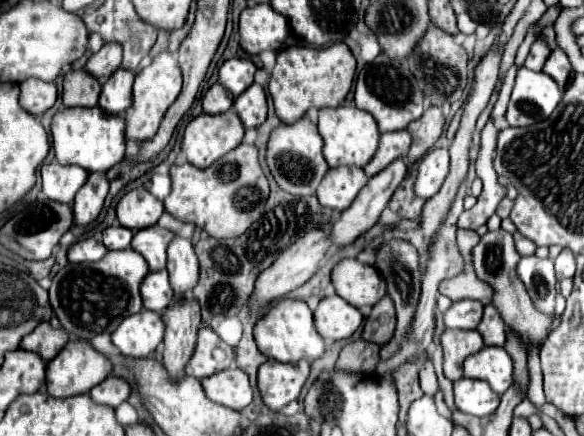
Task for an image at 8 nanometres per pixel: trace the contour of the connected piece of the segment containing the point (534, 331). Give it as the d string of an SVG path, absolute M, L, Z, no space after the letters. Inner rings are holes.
M498 229L498 231L488 231L480 243L474 247L472 251L472 261L474 261L474 267L476 267L476 275L478 279L490 283L496 291L494 295L494 307L500 311L506 327L514 329L520 333L522 341L524 343L536 343L536 341L544 341L548 337L548 331L550 331L550 325L552 325L552 319L538 313L526 293L526 287L522 285L522 281L518 281L518 275L516 275L516 265L520 261L520 255L514 247L514 239L510 233Z

